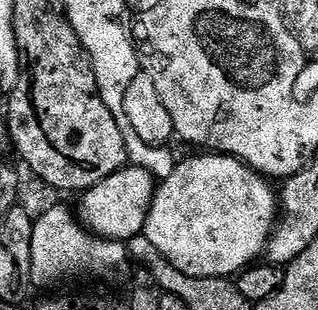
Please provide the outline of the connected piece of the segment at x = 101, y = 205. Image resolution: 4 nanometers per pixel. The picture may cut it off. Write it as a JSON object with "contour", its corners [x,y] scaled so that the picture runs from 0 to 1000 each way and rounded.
{"contour":[[[406,529],[358,565],[321,577],[321,590],[261,613],[264,652],[252,661],[252,681],[245,677],[248,697],[261,723],[305,765],[399,784],[412,765],[450,755],[494,606],[497,587],[487,571],[453,545]]]}

